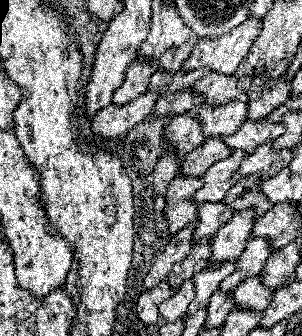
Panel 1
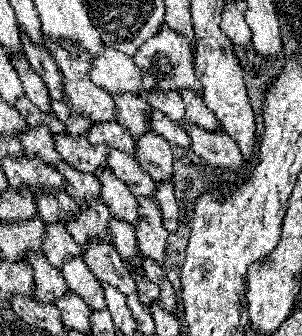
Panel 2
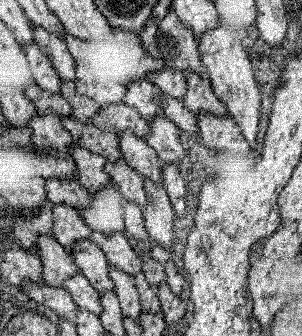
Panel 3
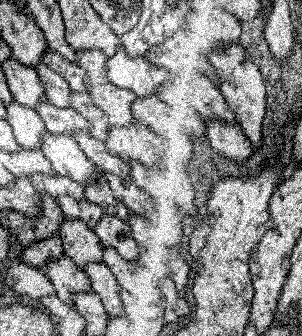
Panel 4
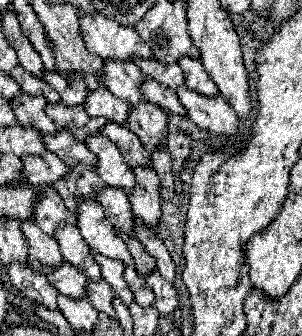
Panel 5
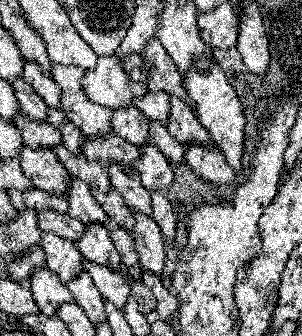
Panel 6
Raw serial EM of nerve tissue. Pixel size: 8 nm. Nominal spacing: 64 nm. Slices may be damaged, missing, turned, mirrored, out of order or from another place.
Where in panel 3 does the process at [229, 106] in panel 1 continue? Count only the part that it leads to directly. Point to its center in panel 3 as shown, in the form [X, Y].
[123, 118]

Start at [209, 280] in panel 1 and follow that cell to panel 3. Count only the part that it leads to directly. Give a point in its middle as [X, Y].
[129, 298]

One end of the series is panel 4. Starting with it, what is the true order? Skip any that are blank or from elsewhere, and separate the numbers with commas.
4, 6, 3, 2, 5, 1

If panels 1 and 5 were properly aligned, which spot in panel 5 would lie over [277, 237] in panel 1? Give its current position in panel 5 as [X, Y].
[40, 213]

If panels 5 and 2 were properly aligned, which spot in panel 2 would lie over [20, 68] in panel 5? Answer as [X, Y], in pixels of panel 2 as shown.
[19, 92]

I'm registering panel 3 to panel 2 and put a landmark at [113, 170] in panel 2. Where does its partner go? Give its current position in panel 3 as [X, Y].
[115, 146]

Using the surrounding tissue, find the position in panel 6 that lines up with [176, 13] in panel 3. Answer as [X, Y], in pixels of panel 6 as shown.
[153, 33]

